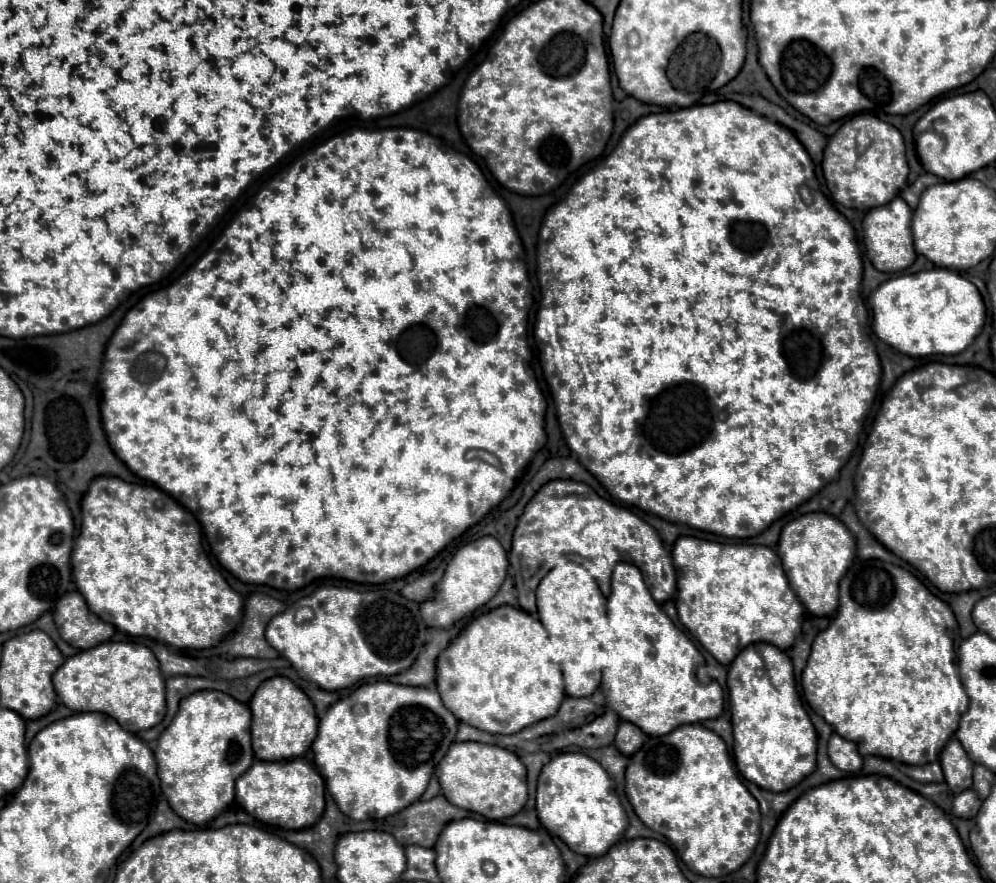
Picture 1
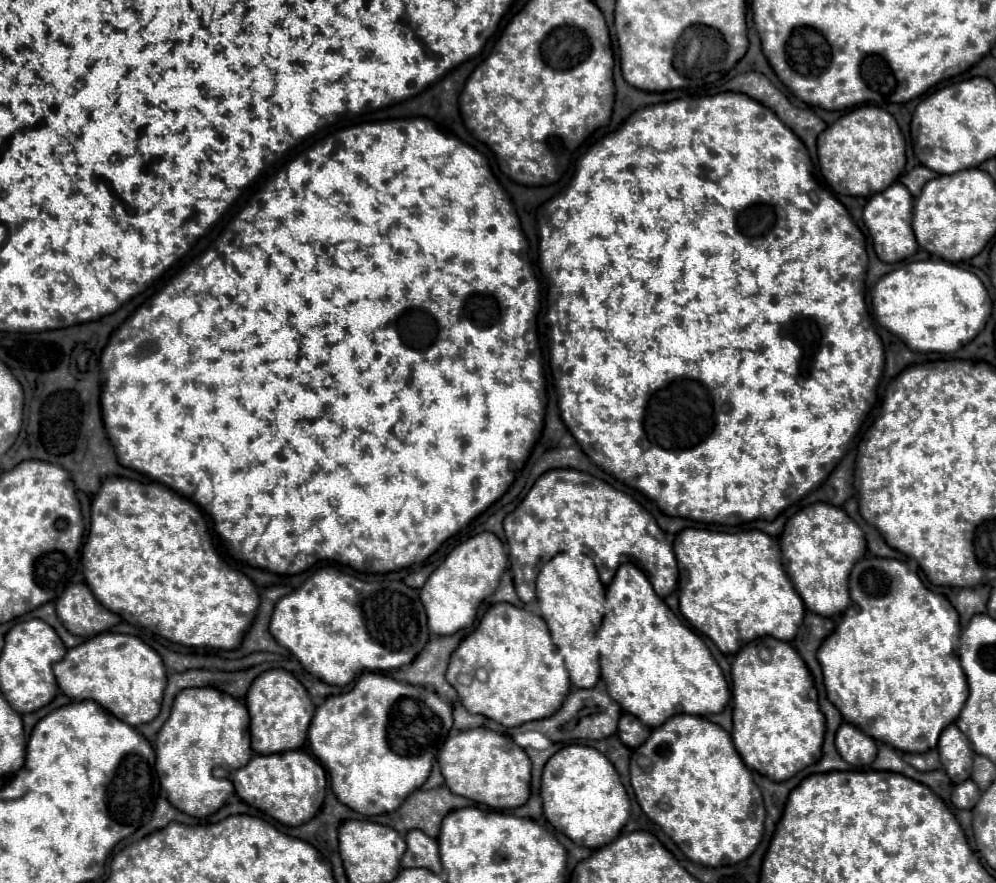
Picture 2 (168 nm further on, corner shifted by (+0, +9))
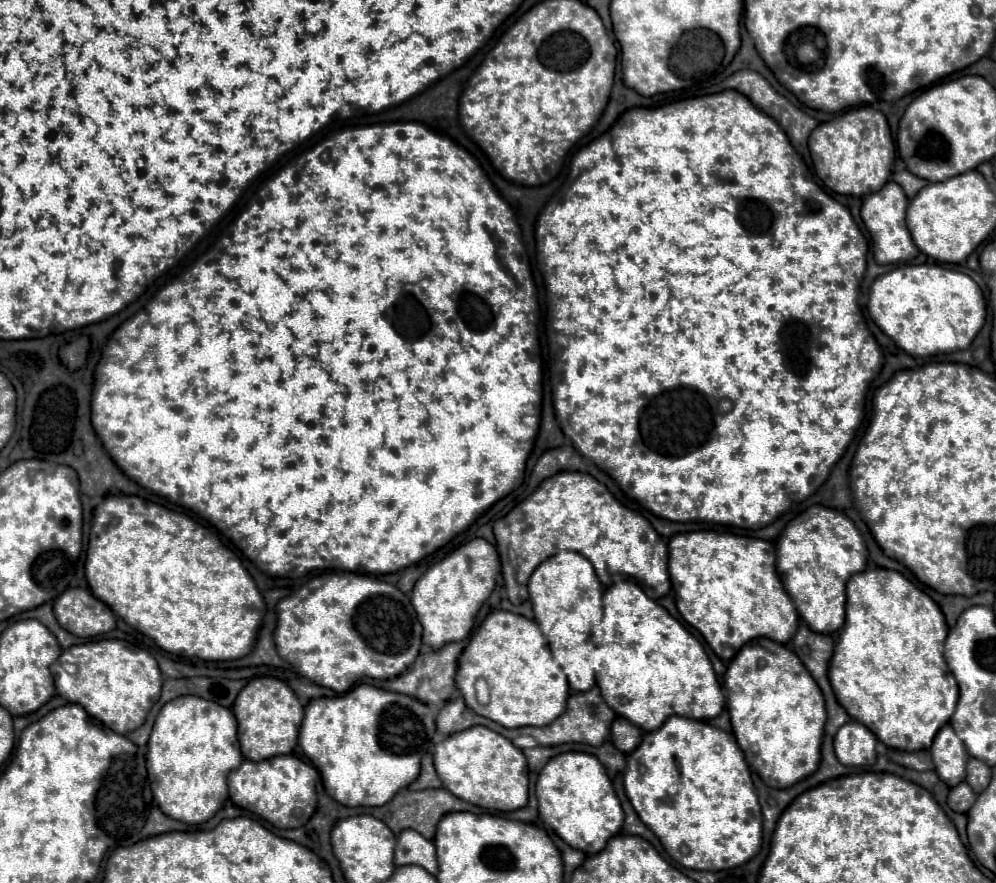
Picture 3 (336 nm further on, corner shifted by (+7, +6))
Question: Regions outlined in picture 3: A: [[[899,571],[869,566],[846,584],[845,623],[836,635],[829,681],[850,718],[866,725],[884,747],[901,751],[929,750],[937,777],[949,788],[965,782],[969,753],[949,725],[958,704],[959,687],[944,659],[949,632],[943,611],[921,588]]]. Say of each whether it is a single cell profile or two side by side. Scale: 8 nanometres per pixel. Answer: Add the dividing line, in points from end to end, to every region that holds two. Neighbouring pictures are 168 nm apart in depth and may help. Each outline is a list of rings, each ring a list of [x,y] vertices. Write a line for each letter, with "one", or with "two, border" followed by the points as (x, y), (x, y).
A: two, border (948, 724), (945, 724), (933, 736), (929, 749)

